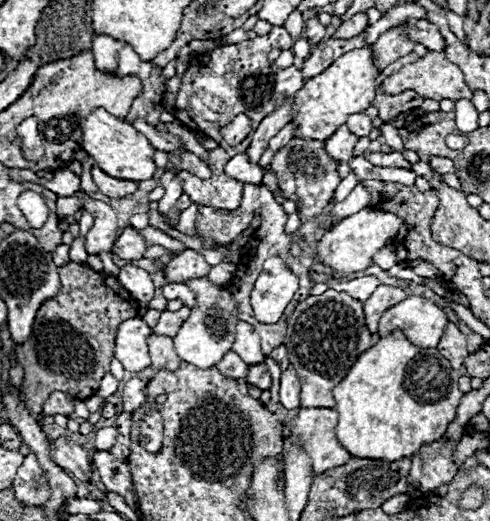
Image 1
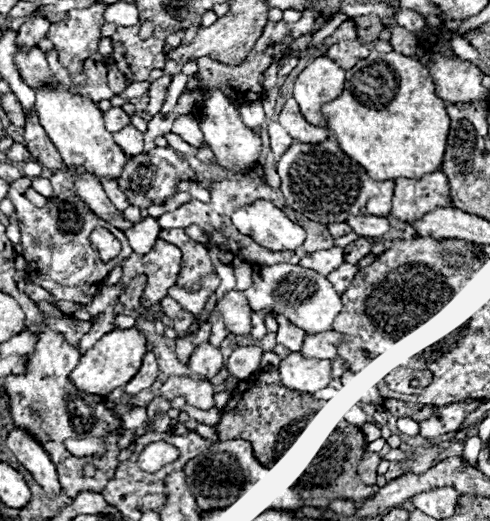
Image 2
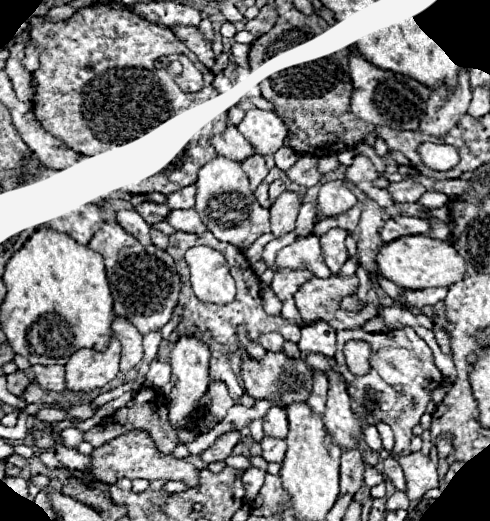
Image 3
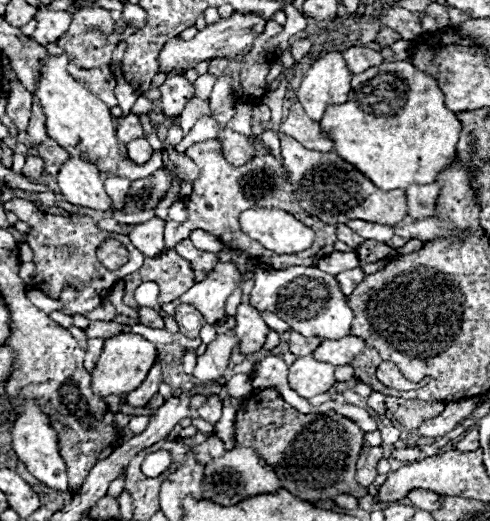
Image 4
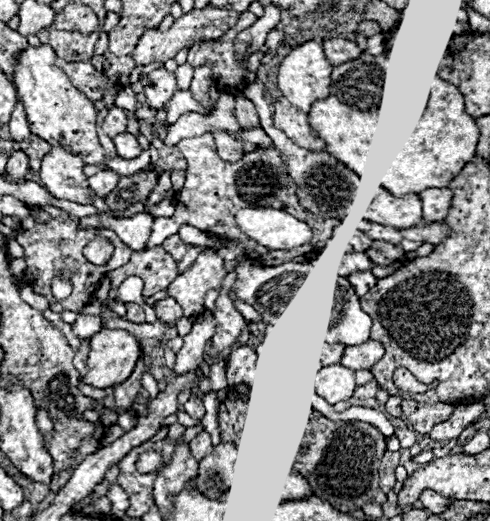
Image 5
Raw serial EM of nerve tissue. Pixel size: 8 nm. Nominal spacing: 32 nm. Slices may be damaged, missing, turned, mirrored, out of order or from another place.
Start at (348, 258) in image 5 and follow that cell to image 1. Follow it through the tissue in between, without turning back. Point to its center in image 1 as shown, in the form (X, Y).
(246, 345)

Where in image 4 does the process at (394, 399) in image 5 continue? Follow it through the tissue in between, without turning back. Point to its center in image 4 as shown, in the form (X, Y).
(377, 401)

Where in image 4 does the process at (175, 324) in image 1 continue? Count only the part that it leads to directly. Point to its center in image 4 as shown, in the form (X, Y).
(299, 346)

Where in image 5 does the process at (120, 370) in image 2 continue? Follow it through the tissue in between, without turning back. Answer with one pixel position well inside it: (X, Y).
(112, 356)

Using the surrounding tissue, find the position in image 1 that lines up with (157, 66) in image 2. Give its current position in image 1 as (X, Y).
(421, 157)

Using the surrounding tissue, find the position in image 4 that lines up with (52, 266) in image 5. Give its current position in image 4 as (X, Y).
(62, 269)

